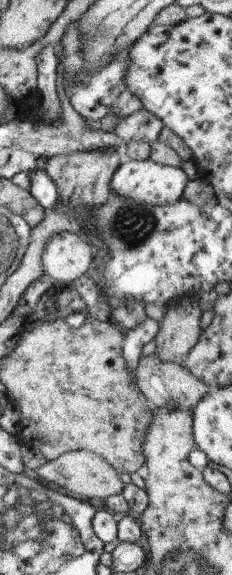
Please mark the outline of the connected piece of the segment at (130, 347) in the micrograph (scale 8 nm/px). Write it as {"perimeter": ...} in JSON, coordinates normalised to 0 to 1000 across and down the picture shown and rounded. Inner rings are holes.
{"perimeter":[[[629,551],[608,563],[534,577],[522,619],[547,640],[582,642],[616,600],[664,590],[677,574],[681,560]]]}

